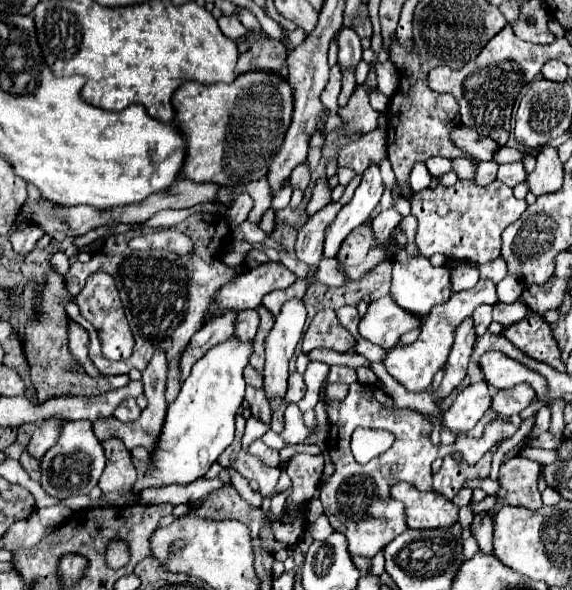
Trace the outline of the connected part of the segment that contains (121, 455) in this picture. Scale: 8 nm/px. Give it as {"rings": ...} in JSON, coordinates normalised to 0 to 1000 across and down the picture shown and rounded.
{"rings":[[[185,744],[178,751],[185,768],[185,795],[171,815],[171,825],[182,839],[213,836],[227,842],[238,819],[238,795],[231,788],[227,764],[210,751],[210,744]]]}

